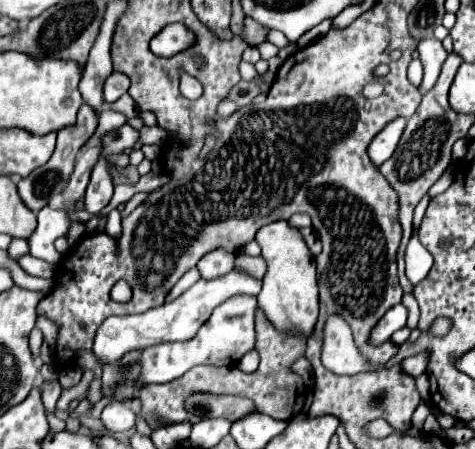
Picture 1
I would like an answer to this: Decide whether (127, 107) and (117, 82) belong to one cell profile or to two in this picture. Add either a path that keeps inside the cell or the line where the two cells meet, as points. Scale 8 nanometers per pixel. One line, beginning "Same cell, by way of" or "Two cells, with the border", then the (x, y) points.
Two cells, with the border (106, 105), (110, 103), (115, 103), (122, 95), (125, 95), (128, 92)

